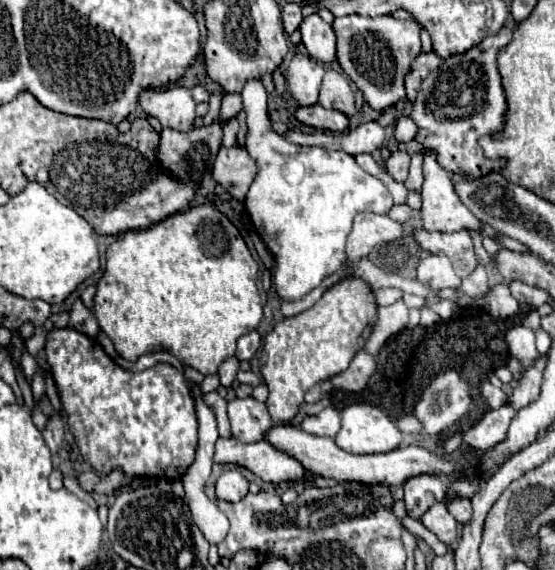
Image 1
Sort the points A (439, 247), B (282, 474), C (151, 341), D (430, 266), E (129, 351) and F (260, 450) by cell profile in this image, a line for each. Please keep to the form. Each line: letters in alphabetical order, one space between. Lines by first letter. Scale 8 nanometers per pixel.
A
B F
C E
D

